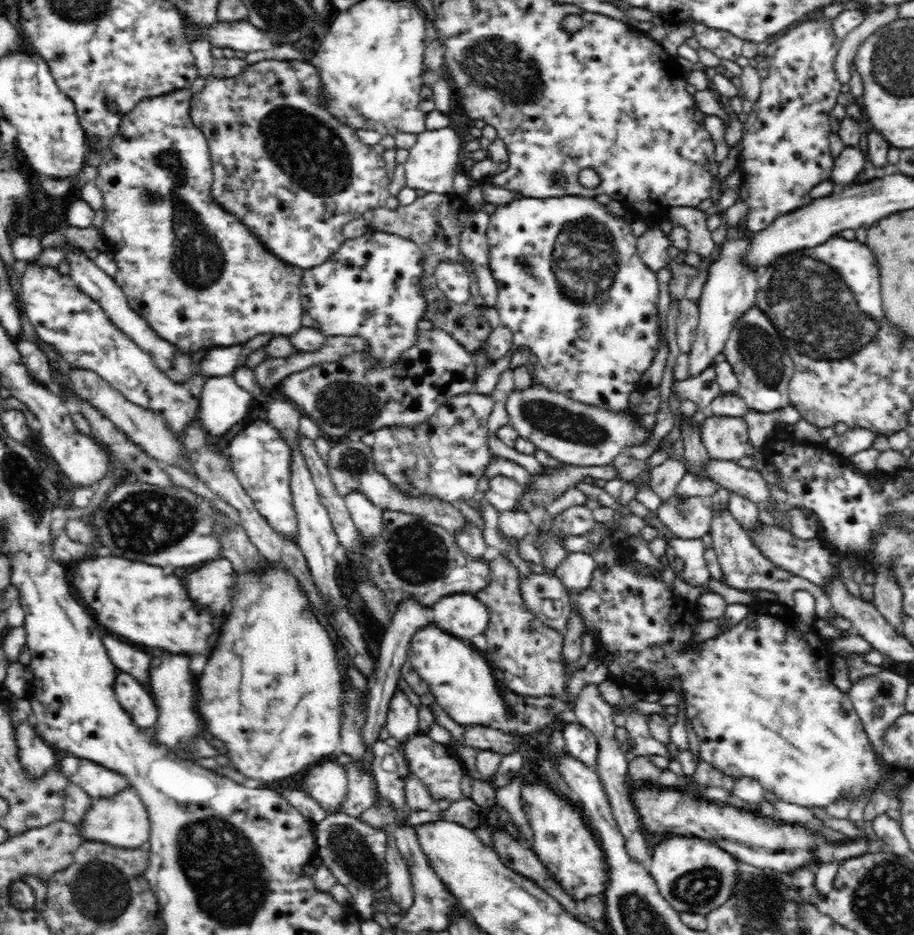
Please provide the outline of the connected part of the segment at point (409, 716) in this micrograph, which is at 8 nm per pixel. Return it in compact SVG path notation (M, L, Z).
M401 690L393 694L386 714L386 728L393 743L404 743L418 730L418 709L408 701L408 696Z

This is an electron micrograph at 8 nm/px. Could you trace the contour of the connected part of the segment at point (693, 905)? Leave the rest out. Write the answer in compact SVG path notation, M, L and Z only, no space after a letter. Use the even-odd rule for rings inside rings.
M673 836L651 843L650 876L660 895L676 910L708 915L728 902L739 862L716 843L688 836Z

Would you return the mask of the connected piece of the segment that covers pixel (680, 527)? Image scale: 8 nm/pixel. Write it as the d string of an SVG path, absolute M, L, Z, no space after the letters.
M676 493L667 500L661 500L660 508L656 510L664 525L682 539L702 539L702 536L710 534L712 514L705 506L705 499L694 496L680 502L675 496Z

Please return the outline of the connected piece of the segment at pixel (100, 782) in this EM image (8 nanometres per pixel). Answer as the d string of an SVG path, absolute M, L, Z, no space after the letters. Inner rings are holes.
M86 759L80 760L78 770L69 779L94 800L114 796L130 787L123 774Z

